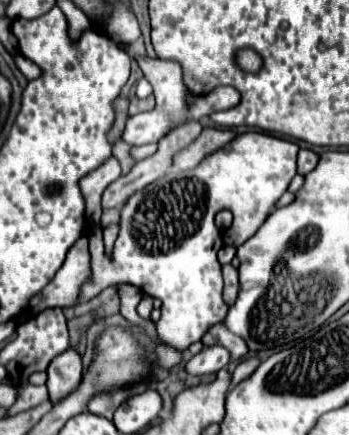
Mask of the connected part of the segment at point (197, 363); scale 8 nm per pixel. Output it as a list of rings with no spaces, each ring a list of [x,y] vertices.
[[[221,344],[215,346],[203,346],[203,350],[189,360],[185,366],[189,374],[211,374],[225,368],[231,360],[231,354]]]

